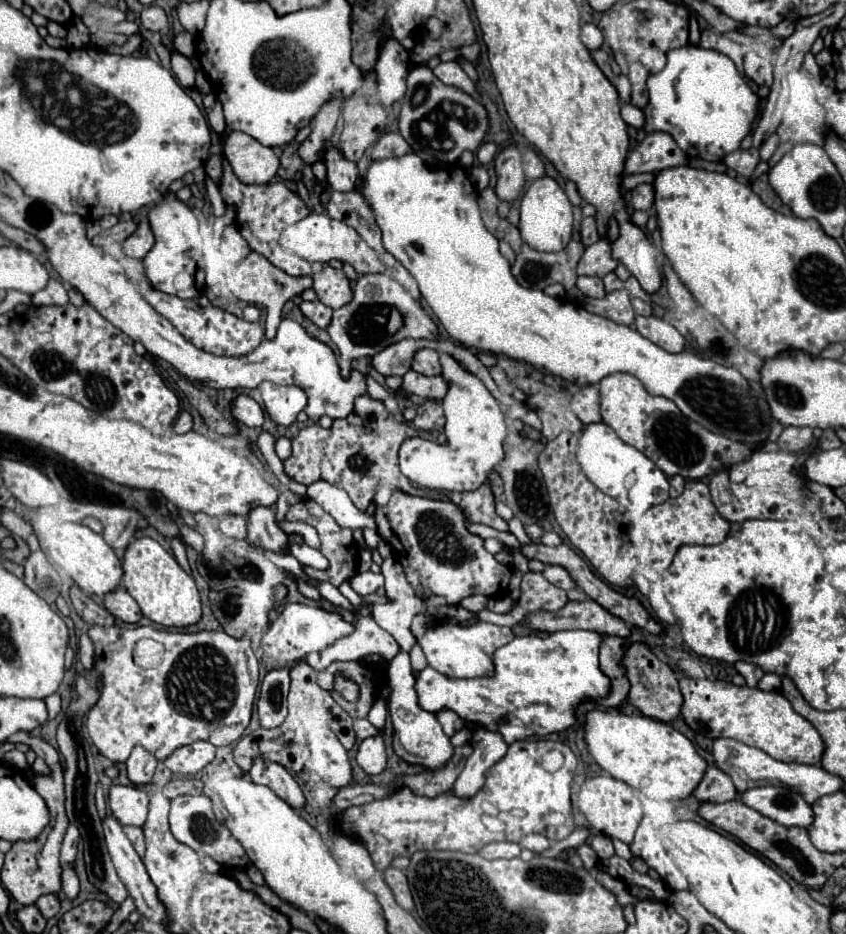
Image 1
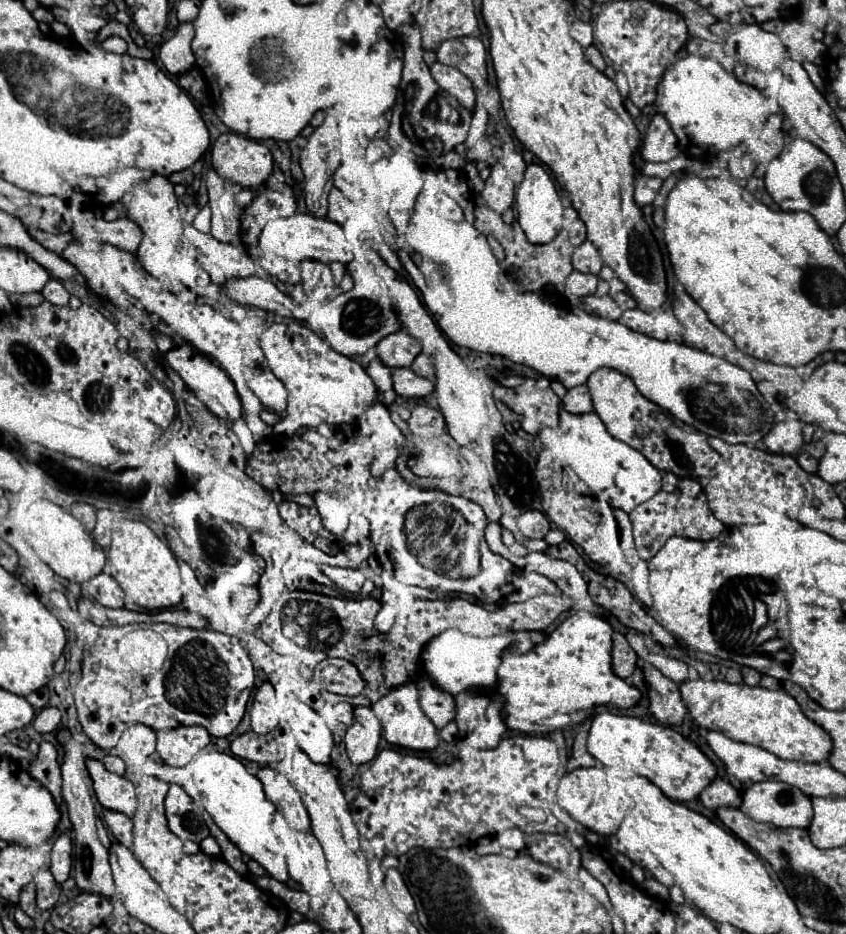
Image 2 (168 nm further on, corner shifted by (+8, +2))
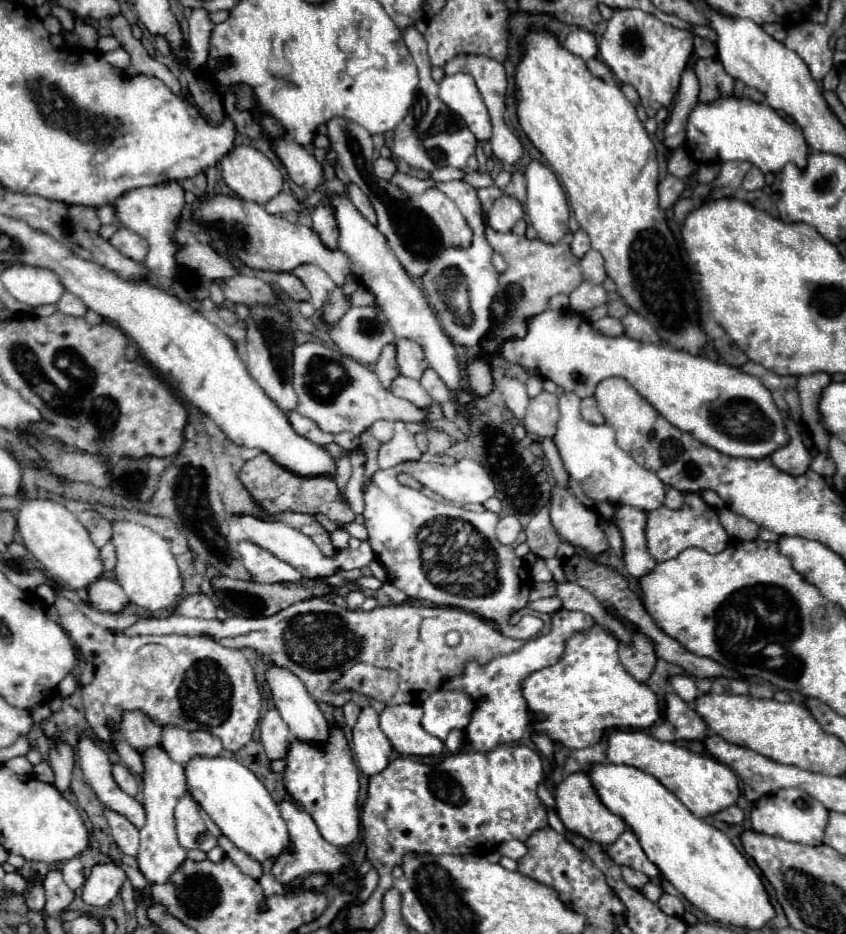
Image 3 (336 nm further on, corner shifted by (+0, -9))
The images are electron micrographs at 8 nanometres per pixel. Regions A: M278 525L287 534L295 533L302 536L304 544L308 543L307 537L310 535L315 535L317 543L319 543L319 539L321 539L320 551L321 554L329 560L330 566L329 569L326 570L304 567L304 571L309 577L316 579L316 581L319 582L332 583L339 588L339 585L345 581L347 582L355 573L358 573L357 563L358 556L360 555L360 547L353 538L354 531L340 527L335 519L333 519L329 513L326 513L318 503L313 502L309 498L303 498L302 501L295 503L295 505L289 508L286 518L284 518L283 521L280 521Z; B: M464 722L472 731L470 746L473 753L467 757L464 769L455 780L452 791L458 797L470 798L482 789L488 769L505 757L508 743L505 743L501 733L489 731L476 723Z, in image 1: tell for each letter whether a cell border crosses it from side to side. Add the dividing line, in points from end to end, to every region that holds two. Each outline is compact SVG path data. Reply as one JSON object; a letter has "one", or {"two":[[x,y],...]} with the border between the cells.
{"A":{"two":[[286,518],[291,521],[307,522],[316,530],[319,538]]},"B":"one"}

